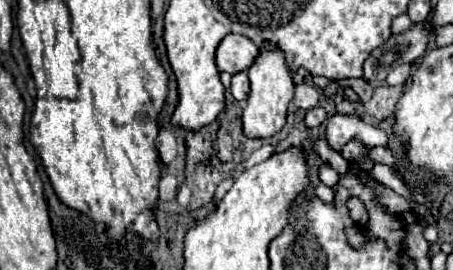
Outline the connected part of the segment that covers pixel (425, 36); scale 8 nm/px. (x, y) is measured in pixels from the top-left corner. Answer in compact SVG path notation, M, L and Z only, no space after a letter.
M415 23L411 31L401 35L391 35L387 43L377 47L363 63L363 79L369 83L383 81L391 69L401 63L413 63L423 57L431 35L421 23Z

